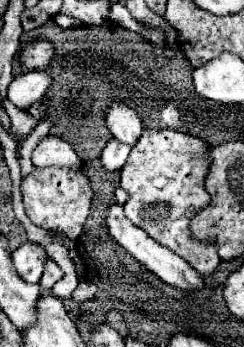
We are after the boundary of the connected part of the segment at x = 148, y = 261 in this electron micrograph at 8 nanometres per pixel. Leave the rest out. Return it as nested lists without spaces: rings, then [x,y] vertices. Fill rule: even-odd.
[[[116,203],[108,209],[108,229],[110,229],[110,235],[136,259],[140,261],[144,267],[148,267],[150,271],[154,271],[164,283],[172,285],[172,287],[178,287],[178,289],[184,289],[184,291],[200,291],[204,289],[204,283],[202,283],[202,277],[184,261],[180,259],[178,255],[174,255],[168,247],[162,247],[160,243],[156,243],[154,239],[150,239],[140,227],[136,227],[134,223],[130,223],[126,217],[124,217],[124,211],[122,207]]]

